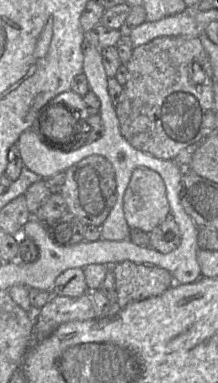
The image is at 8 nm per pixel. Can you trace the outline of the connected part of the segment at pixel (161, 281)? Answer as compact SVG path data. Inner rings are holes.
M125 260L111 268L115 276L117 304L120 308L160 295L175 283L168 270L152 264Z

